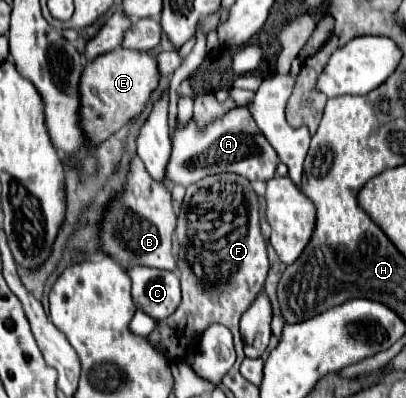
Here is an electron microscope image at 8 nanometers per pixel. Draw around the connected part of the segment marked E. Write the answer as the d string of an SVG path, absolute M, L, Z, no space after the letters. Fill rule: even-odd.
M117 47L87 63L85 75L81 77L81 127L85 127L85 135L101 143L133 117L141 115L153 91L159 87L159 77L157 59L147 51Z

